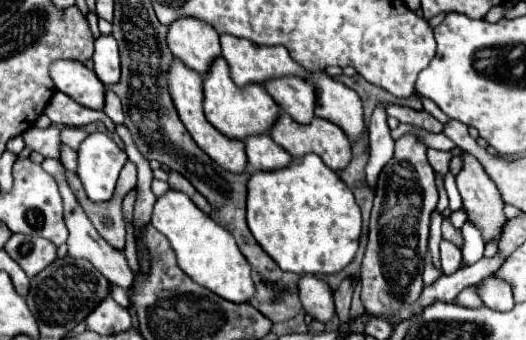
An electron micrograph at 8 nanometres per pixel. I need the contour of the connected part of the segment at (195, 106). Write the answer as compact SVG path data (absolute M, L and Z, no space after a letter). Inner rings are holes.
M175 61L175 65L169 71L169 91L173 97L173 103L179 111L179 117L183 121L183 125L187 127L187 131L191 133L193 141L217 163L221 165L225 171L231 173L241 173L247 167L247 155L245 155L245 143L233 143L233 139L225 139L219 131L213 131L211 123L205 119L203 115L203 77L199 73L195 73L193 69L185 67L183 63Z

